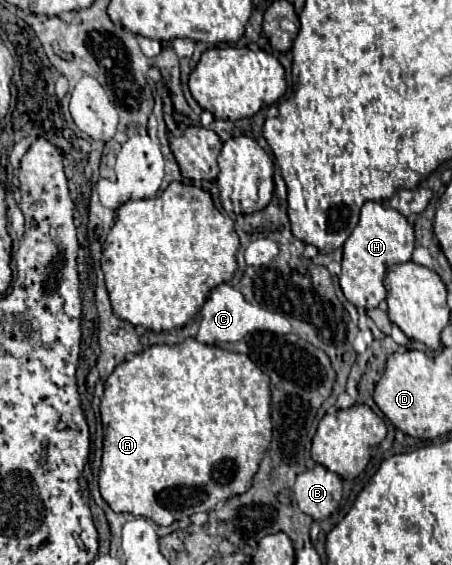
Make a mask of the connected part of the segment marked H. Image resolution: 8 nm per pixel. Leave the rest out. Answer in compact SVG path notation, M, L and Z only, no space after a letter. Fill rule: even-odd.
M365 202L361 208L359 224L343 246L339 284L345 298L353 306L363 310L377 308L379 302L383 302L387 296L387 292L383 290L383 272L393 264L409 262L413 248L415 248L413 226L407 222L403 214L399 214L393 208L385 208L379 202Z

